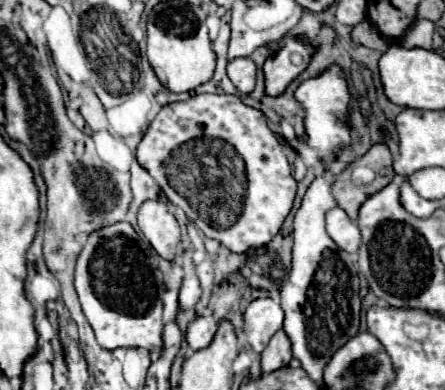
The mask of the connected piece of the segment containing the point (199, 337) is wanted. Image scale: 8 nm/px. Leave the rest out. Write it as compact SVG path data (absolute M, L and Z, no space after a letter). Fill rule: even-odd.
M212 315L198 317L198 319L194 319L194 321L188 325L186 343L188 343L194 351L200 351L200 349L204 349L204 347L208 347L208 345L212 343L212 337L216 335L216 329L218 329L218 321L216 321Z

